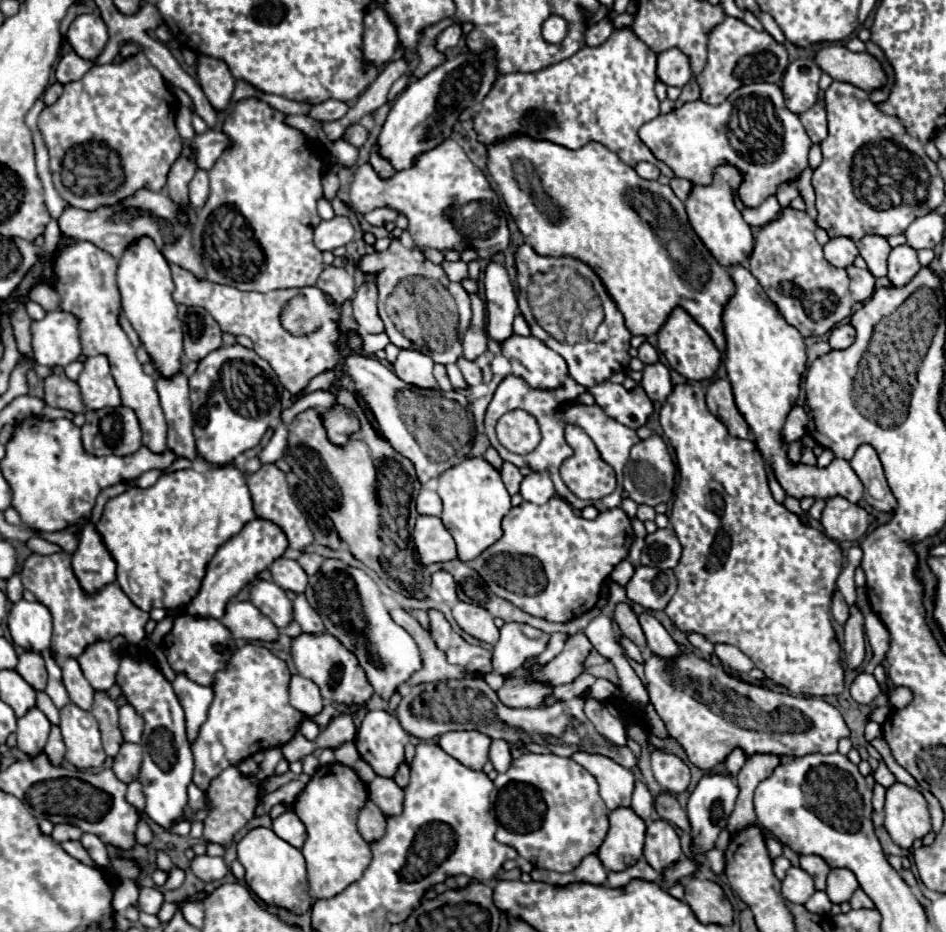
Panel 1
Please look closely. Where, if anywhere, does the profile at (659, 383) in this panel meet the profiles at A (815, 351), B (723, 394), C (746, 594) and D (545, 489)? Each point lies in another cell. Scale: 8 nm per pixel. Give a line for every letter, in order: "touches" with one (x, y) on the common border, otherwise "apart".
A: apart
B: apart
C: touches (669, 394)
D: apart

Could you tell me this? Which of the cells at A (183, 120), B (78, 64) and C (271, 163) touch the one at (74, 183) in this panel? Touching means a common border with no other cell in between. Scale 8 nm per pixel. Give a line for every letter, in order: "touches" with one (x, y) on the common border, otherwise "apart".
A: touches (176, 127)
B: touches (80, 77)
C: apart

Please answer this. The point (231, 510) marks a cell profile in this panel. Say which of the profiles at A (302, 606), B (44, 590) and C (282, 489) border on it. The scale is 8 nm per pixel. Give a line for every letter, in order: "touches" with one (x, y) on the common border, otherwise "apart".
A: apart
B: touches (130, 598)
C: touches (251, 497)

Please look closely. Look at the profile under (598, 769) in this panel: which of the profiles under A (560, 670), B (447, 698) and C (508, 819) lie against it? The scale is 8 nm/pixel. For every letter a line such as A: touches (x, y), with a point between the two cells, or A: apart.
A: apart
B: touches (604, 756)
C: touches (596, 782)

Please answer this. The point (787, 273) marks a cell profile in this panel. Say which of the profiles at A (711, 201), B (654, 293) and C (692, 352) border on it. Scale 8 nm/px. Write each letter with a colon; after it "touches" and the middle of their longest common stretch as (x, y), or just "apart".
A: touches (751, 250)
B: apart
C: apart

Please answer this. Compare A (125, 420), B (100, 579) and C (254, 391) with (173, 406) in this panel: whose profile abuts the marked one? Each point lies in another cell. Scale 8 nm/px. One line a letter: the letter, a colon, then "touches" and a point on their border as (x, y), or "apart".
A: apart
B: apart
C: touches (193, 417)

